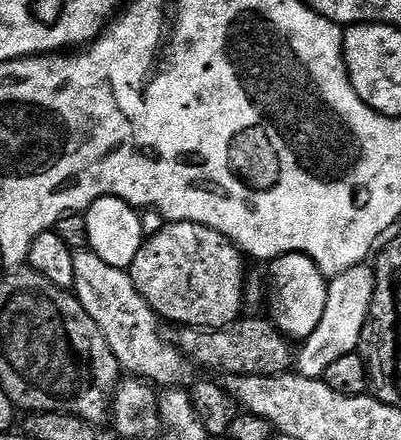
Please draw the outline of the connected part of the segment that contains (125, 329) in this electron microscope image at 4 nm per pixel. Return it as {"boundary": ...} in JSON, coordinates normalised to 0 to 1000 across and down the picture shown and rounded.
{"boundary":[[[227,570],[185,573],[187,643],[180,664],[195,689],[237,725],[257,770],[277,789],[287,816],[304,841],[334,859],[367,866],[392,880],[451,880],[464,870],[461,855],[476,841],[474,823],[459,802],[401,759],[404,723],[357,680],[319,618],[297,607],[277,607]]]}

